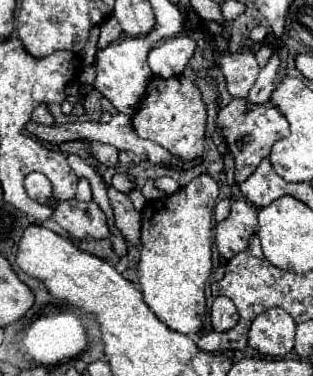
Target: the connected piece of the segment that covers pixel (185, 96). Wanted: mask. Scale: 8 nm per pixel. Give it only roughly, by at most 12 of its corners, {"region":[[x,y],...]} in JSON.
{"region":[[154,77],[132,117],[142,139],[194,161],[206,107],[188,77]]}

